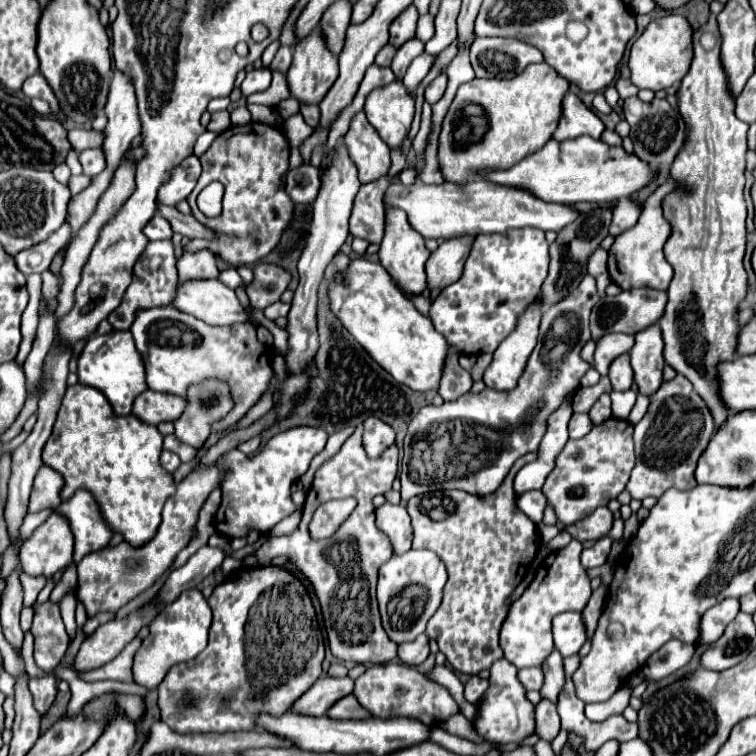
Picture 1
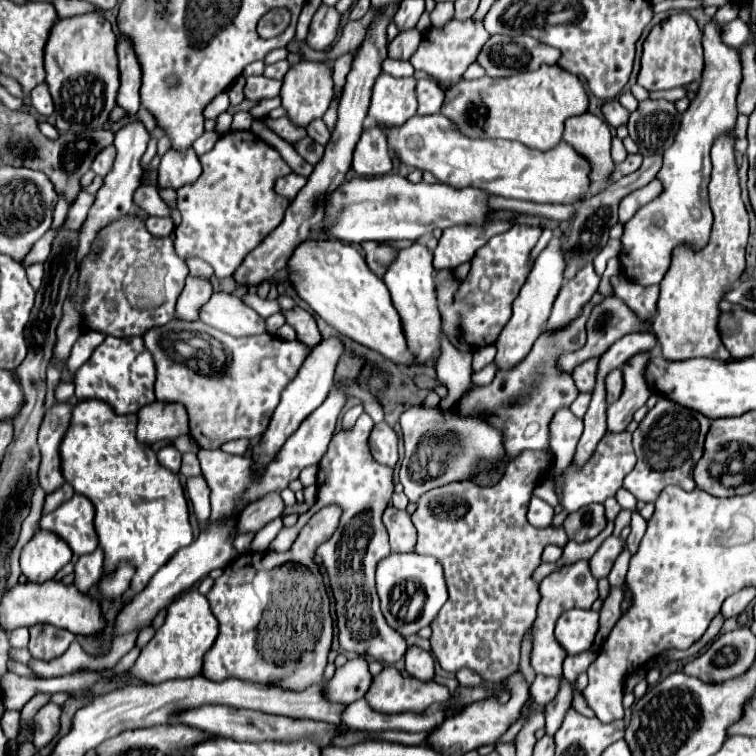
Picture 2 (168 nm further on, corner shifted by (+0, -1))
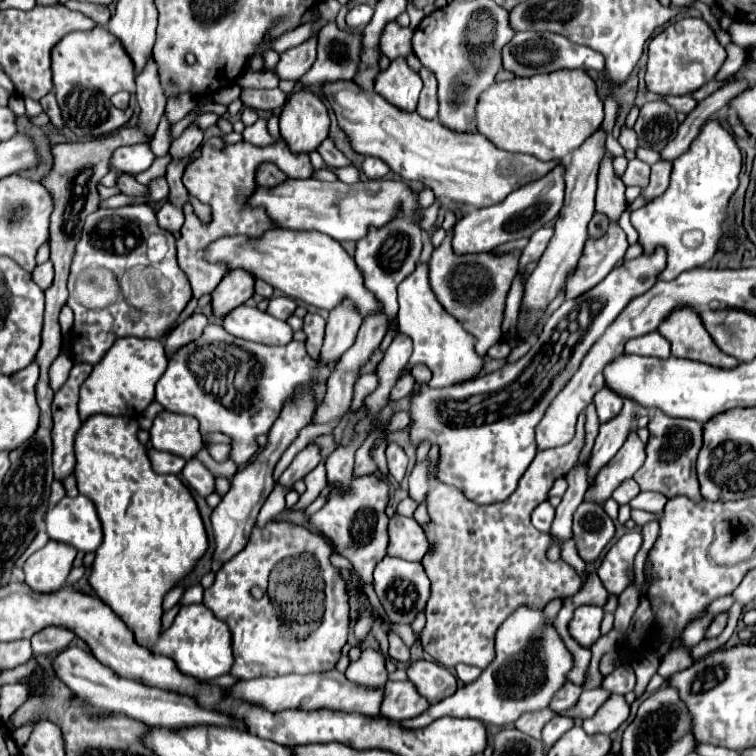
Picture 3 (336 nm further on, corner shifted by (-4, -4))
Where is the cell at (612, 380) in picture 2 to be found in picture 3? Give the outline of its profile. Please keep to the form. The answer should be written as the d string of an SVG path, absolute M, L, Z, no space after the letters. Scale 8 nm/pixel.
M602 388L594 396L594 404L596 404L596 412L598 412L600 422L608 422L610 418L614 418L620 412L622 398L616 396L616 392L612 392L612 388Z

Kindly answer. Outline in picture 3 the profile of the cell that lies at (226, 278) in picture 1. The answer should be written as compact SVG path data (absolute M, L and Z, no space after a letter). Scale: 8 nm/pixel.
M280 296L280 298L270 300L266 312L270 316L278 318L278 320L286 320L286 318L290 318L294 314L294 310L296 310L296 302L292 298L288 298L288 296Z

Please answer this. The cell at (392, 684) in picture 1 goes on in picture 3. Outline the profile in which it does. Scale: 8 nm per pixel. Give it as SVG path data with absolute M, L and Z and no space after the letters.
M388 680L384 686L384 698L380 712L382 716L390 720L408 720L424 710L428 710L430 704L416 692L416 688L410 684L410 680L404 682L392 682Z

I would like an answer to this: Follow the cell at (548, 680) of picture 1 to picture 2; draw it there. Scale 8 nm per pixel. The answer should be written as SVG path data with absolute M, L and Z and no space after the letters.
M562 679L562 681L564 681L564 689L560 691L560 697L556 697L556 701L552 701L552 705L546 707L546 735L554 735L560 729L560 725L570 709L570 703L572 703L570 683L566 679Z

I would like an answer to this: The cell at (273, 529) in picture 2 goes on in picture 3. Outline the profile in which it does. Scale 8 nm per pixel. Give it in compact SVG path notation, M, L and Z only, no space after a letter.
M321 461L312 472L307 474L304 482L306 484L306 491L300 496L298 504L294 506L294 510L304 510L316 500L318 494L324 490L324 486L326 486L325 462Z

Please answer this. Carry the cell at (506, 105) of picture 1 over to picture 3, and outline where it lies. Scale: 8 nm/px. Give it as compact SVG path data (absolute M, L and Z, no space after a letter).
M558 70L548 74L538 74L530 78L514 78L506 82L496 82L492 88L480 94L476 104L476 130L492 140L498 148L508 152L524 152L540 160L562 160L570 156L592 132L596 132L604 118L604 106L596 94L594 80L584 70Z

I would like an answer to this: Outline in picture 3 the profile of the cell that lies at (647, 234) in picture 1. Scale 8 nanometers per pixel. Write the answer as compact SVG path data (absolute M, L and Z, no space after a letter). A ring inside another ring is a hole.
M710 120L700 128L700 134L692 140L688 152L672 162L668 190L632 212L632 226L638 232L638 242L644 252L652 252L652 248L664 248L668 252L664 272L660 272L658 280L674 280L684 270L704 266L716 254L726 206L732 192L738 188L740 166L742 156L732 132L728 132L718 120ZM692 230L702 232L702 242L684 242L684 236Z

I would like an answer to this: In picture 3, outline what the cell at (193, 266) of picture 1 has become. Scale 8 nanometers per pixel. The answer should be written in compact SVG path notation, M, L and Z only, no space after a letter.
M192 314L192 316L188 316L166 338L166 342L164 342L166 352L172 354L176 348L180 348L180 346L196 340L202 334L202 330L204 330L206 324L208 324L208 316L206 314Z

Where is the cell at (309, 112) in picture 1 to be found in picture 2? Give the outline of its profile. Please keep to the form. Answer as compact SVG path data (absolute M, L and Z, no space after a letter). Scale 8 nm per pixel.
M312 121L312 125L306 129L308 131L308 137L314 139L316 143L320 145L326 145L330 141L330 129L324 125L324 121Z

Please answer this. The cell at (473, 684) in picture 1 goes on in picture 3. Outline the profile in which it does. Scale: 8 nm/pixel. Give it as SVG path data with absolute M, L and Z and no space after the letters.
M458 664L458 666L456 666L456 676L458 676L464 684L474 682L480 674L482 674L482 670L476 668L476 666L464 666L464 664Z

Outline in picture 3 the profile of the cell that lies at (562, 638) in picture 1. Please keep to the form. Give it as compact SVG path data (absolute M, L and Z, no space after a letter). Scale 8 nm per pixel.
M580 606L570 620L570 636L584 648L592 648L592 644L600 638L600 622L604 610L600 606Z

